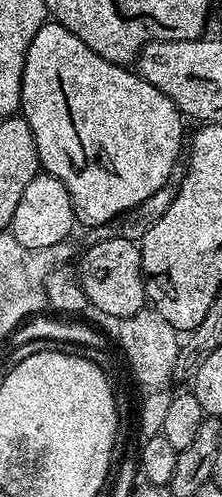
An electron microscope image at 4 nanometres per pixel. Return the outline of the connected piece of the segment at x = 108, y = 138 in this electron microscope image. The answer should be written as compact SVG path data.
M56 22L44 24L39 30L39 34L35 34L35 38L31 38L31 46L27 46L19 112L25 117L27 126L31 126L31 134L35 134L35 150L41 159L42 169L50 172L55 178L59 178L63 182L63 186L67 186L67 194L71 194L71 206L78 225L105 224L108 220L115 219L114 221L116 221L118 218L124 217L126 212L139 206L139 202L143 202L143 198L151 198L151 194L155 194L155 190L159 190L159 186L163 186L163 182L167 182L169 175L178 167L177 159L180 156L182 159L183 156L183 140L181 144L183 117L171 102L171 98L167 98L167 94L155 90L155 86L151 86L151 82L147 82L142 76L138 76L136 71L120 64L107 62L107 58L99 58L99 54L95 54L95 50L91 50L91 46L87 46L75 34L71 34L71 30L67 30Z

